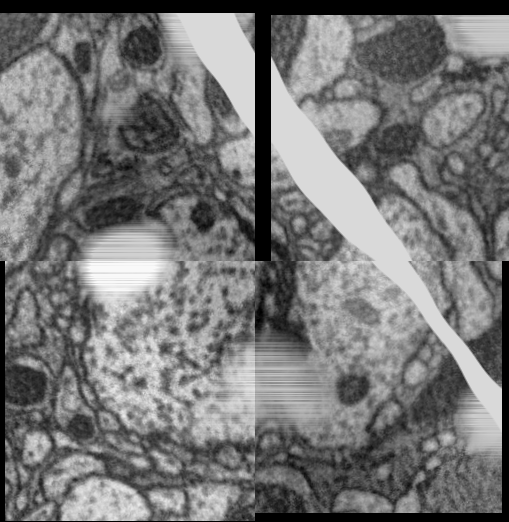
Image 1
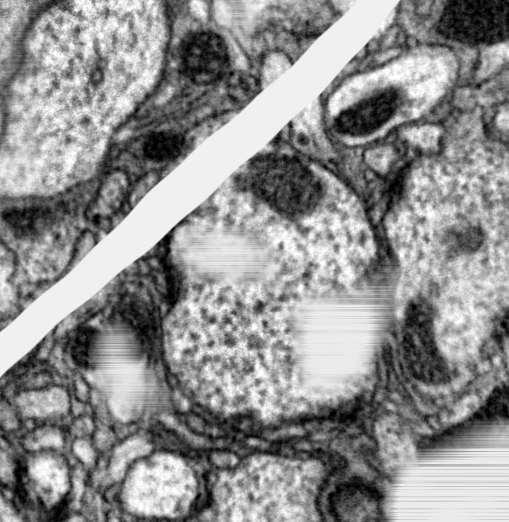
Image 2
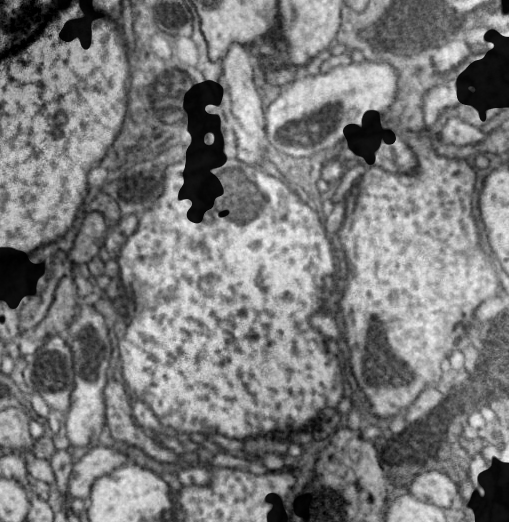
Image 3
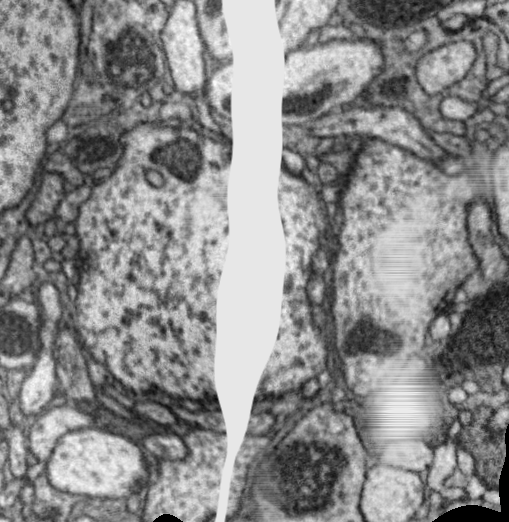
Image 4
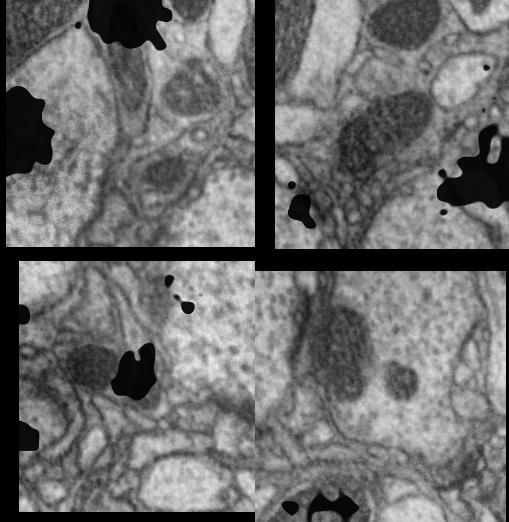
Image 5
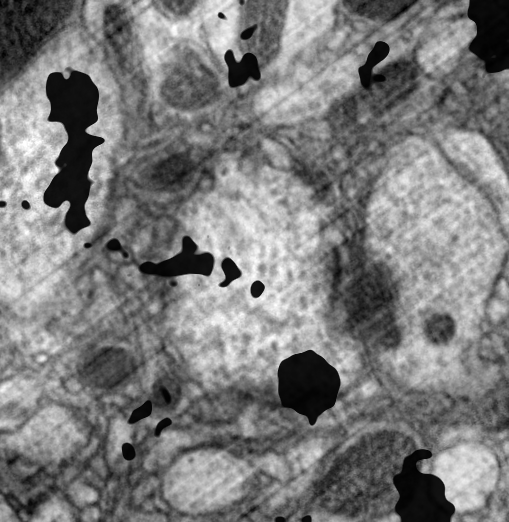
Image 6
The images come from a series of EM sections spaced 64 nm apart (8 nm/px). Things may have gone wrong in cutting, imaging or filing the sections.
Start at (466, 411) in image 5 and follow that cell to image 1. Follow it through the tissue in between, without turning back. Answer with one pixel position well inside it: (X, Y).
(391, 414)

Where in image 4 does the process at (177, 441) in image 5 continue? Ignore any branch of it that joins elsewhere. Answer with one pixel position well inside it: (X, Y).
(59, 421)

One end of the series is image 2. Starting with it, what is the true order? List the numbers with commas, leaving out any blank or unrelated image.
2, 3, 4, 1, 6, 5

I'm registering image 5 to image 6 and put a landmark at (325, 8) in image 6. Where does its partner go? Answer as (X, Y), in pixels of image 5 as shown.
(347, 31)

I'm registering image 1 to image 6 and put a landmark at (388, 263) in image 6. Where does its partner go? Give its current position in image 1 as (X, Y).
(313, 315)

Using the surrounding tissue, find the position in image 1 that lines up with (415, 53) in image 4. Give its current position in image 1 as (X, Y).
(425, 105)

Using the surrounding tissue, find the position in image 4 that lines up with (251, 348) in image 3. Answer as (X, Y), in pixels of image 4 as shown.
(188, 311)

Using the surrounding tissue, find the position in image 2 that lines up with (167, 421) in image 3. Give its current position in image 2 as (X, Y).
(205, 404)

